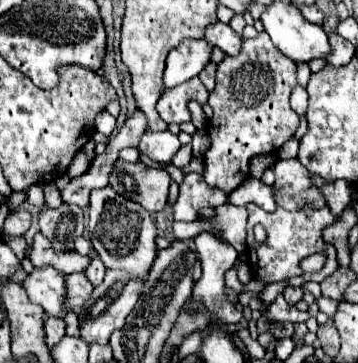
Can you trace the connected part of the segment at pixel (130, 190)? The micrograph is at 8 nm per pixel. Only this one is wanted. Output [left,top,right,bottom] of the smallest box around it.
[110,161,172,213]

